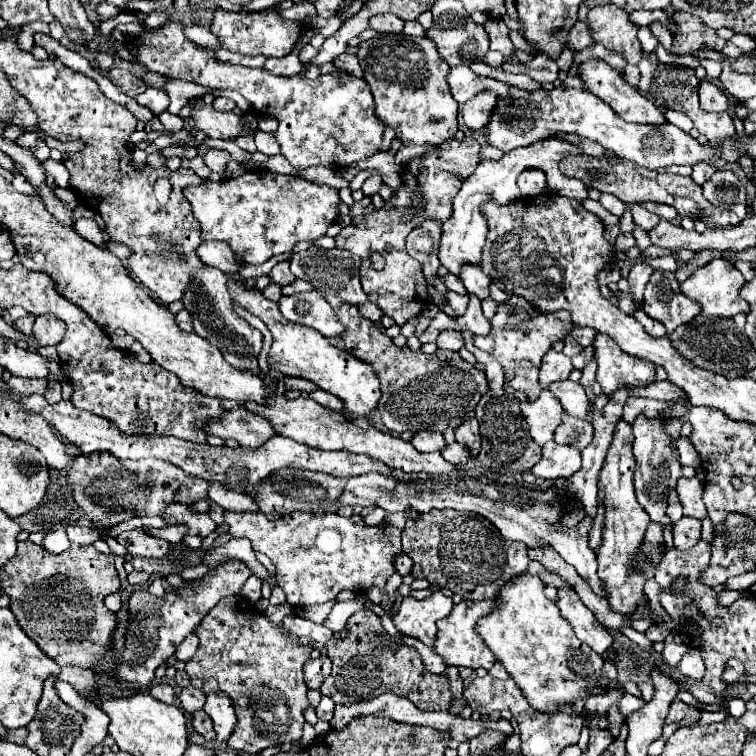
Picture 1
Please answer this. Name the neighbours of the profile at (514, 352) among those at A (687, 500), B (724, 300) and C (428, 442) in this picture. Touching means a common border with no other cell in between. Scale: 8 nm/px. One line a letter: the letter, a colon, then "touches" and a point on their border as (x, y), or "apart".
A: apart
B: apart
C: apart

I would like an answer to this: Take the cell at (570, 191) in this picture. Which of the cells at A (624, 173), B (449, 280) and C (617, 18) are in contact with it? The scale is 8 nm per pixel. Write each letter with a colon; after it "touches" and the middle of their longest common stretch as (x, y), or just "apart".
A: touches (565, 175)
B: touches (454, 275)
C: apart

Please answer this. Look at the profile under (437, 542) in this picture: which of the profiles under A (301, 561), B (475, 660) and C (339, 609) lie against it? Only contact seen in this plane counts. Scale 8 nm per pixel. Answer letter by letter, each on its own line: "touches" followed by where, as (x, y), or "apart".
A: touches (403, 529)
B: touches (477, 601)
C: apart

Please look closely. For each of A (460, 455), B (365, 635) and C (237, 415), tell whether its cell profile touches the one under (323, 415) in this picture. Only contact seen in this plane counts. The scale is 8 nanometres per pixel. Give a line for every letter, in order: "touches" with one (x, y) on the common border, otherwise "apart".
A: touches (445, 459)
B: apart
C: touches (260, 415)

